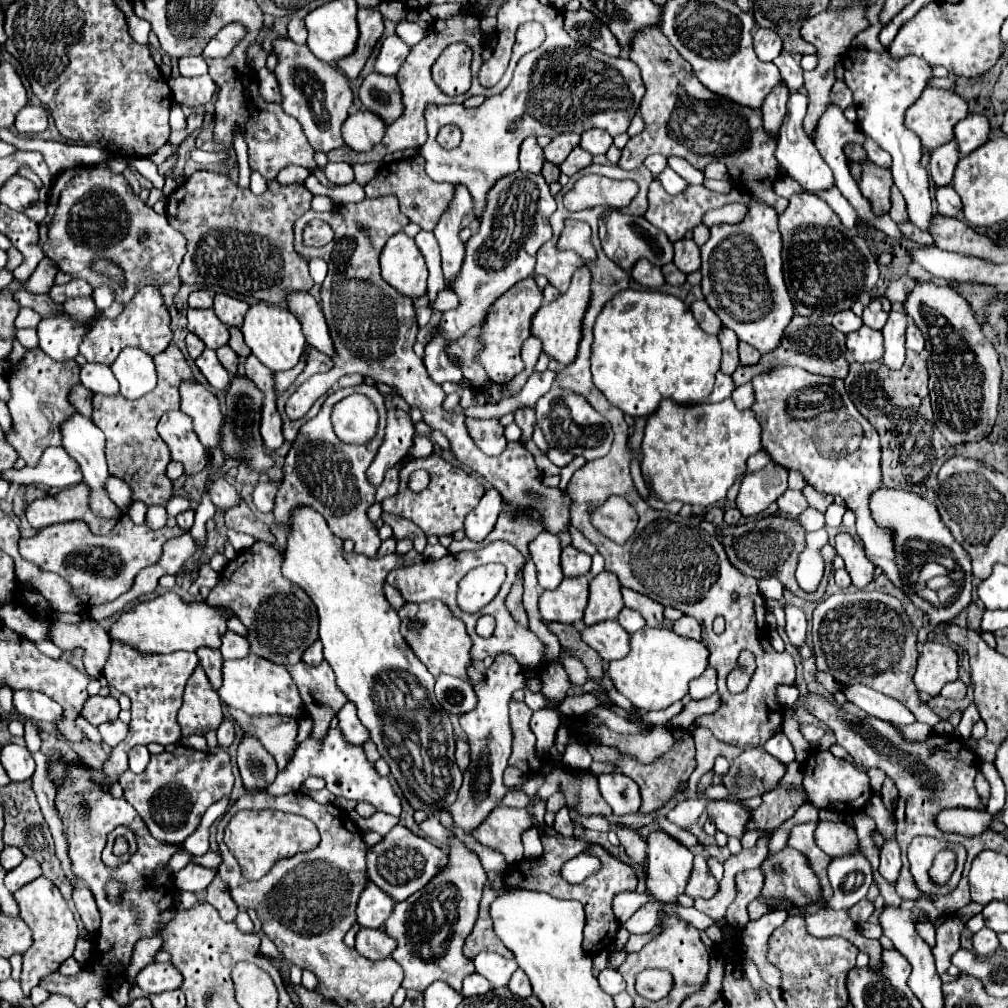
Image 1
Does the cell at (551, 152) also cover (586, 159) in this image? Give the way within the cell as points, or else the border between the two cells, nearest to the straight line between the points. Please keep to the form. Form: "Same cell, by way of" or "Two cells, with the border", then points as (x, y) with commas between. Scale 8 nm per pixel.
Two cells, with the border (559, 166), (566, 160), (566, 157), (570, 155), (572, 149), (574, 149), (574, 147), (579, 146)

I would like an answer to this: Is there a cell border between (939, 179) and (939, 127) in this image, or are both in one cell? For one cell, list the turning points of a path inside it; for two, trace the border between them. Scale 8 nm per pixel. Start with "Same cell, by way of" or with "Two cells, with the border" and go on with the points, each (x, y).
Two cells, with the border (931, 152), (934, 149), (937, 149), (938, 147), (941, 147), (942, 145), (945, 145), (946, 143), (949, 143), (950, 141), (954, 140)

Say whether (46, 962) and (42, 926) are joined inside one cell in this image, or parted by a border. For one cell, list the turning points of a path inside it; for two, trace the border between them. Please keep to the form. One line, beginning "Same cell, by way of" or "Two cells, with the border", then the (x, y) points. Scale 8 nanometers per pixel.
Same cell, by way of (48, 945)

